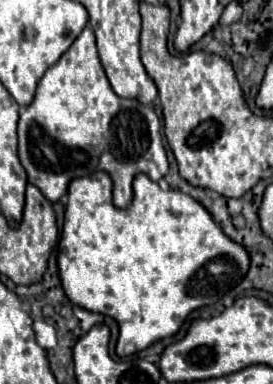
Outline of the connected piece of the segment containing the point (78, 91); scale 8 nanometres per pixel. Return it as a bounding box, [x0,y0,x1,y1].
[17,26,169,208]

